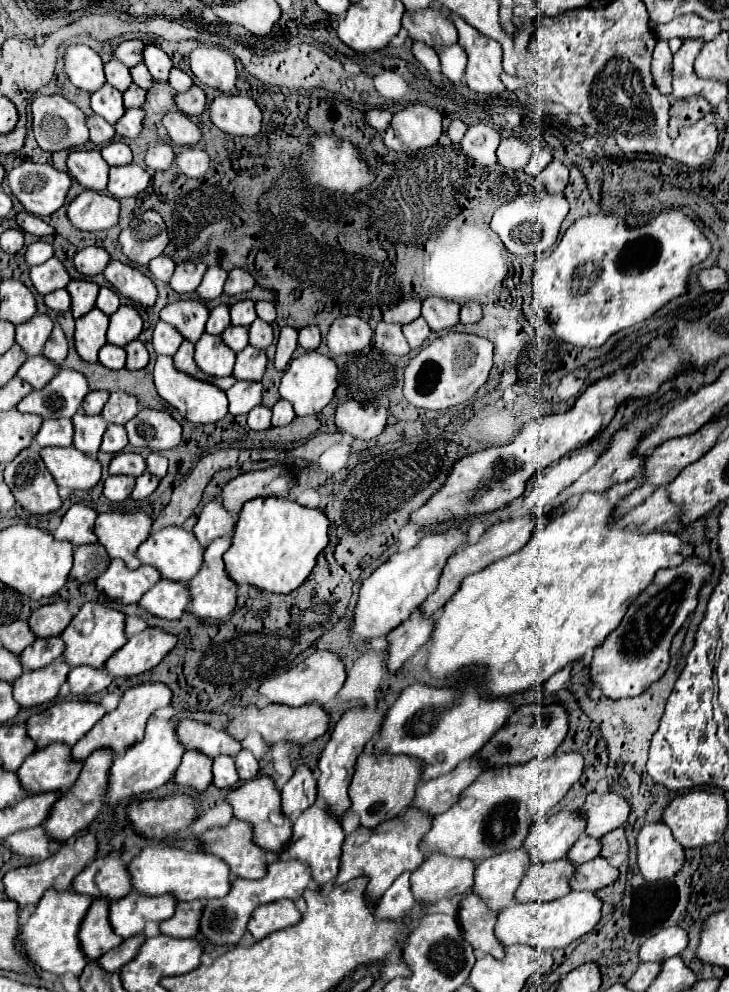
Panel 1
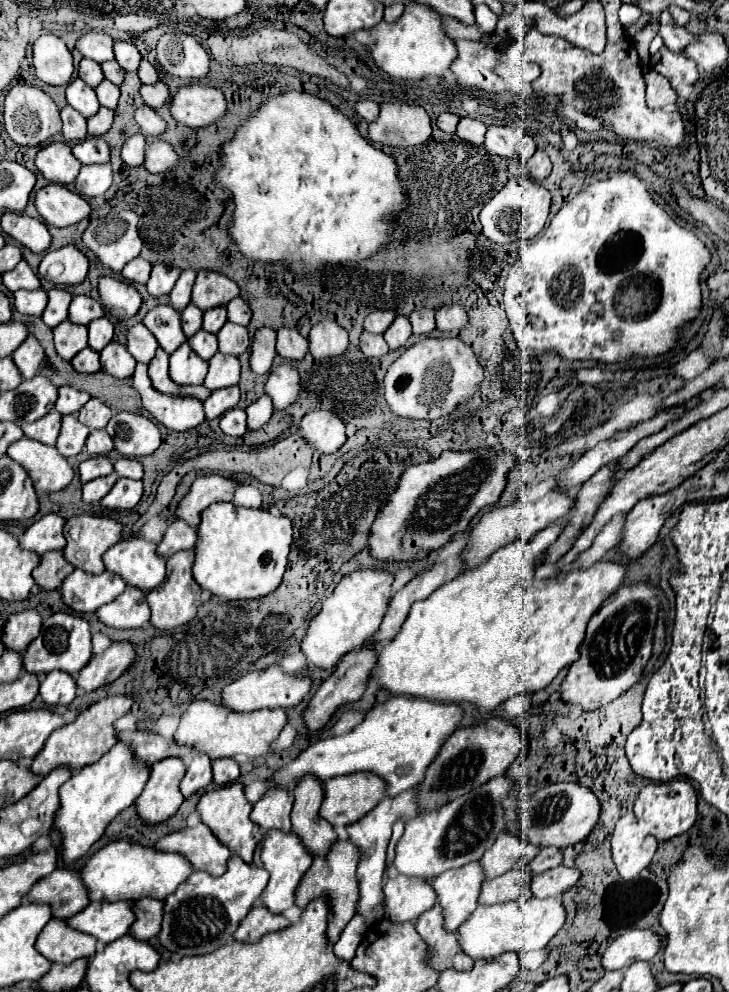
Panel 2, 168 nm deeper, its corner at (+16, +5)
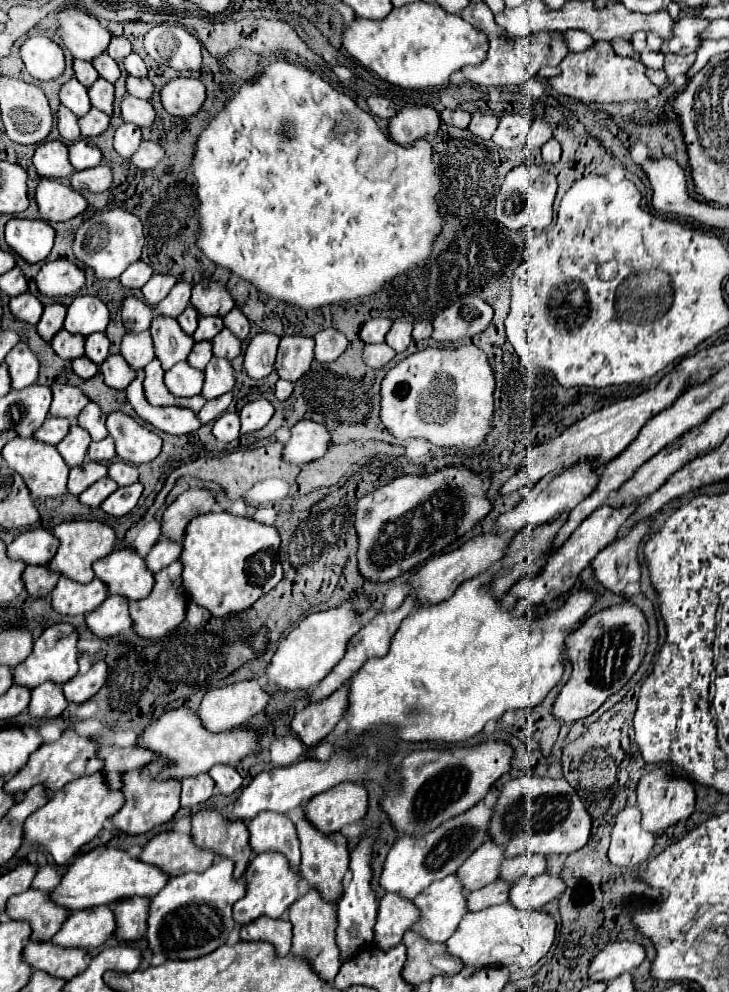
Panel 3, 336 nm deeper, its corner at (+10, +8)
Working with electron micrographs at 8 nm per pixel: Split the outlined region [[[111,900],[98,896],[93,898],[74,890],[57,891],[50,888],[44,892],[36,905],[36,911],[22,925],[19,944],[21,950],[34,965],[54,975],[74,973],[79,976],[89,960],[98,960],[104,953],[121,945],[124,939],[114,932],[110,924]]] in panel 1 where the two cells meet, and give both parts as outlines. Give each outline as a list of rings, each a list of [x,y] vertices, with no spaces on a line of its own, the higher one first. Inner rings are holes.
[[[53,888],[46,890],[36,905],[36,911],[21,927],[19,935],[21,950],[26,952],[28,959],[33,961],[37,968],[46,973],[54,973],[54,975],[74,973],[79,976],[89,961],[83,950],[83,942],[80,942],[79,932],[92,903],[93,897],[74,890],[57,891]]]
[[[98,896],[84,917],[83,926],[79,932],[80,942],[83,942],[84,953],[89,960],[98,960],[104,953],[121,945],[124,939],[114,932],[110,924],[109,910],[111,900]]]

